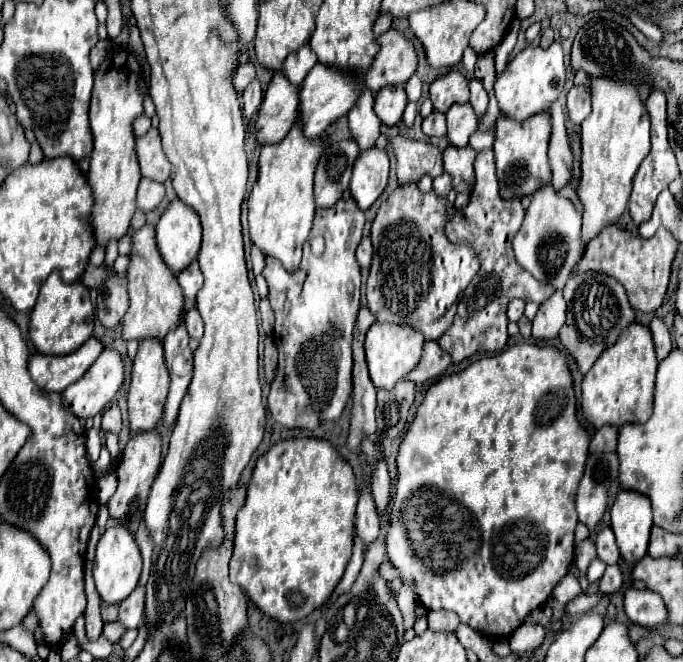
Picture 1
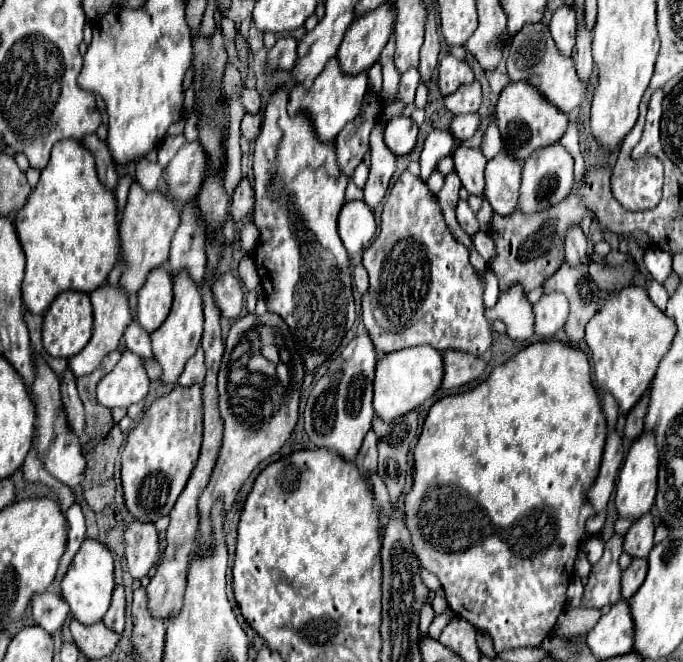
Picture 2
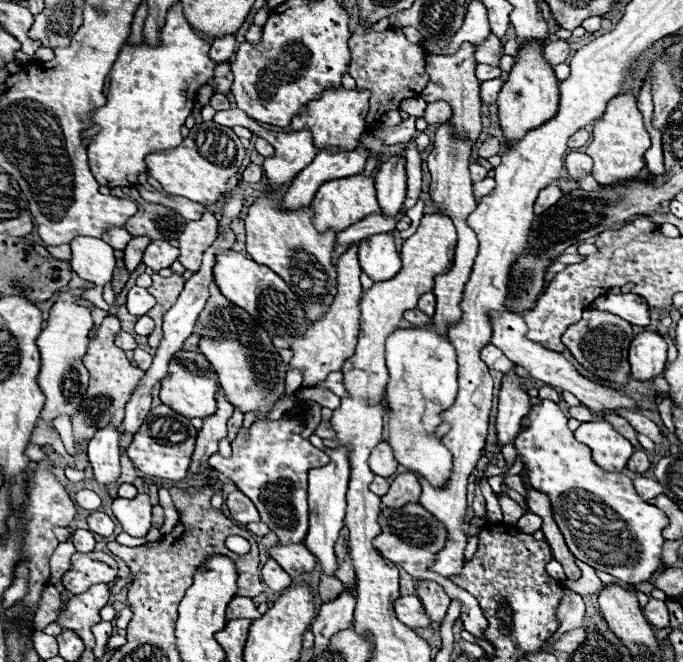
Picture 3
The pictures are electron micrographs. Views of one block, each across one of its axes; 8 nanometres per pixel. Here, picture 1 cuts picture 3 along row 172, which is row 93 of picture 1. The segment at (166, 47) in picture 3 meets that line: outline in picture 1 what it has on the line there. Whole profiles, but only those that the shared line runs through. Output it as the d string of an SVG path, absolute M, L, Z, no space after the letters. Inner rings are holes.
M114 50L94 74L94 92L90 104L90 128L94 134L94 150L90 156L88 184L94 192L94 206L90 214L90 224L94 240L98 244L108 244L110 240L120 240L136 212L136 190L140 182L140 168L134 150L132 122L142 114L144 94L138 90L140 66L128 50Z

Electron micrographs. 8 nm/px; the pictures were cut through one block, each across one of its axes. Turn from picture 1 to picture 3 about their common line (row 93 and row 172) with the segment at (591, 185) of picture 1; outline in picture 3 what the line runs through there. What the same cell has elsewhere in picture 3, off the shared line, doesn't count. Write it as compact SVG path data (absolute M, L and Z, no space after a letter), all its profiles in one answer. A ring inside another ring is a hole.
M626 92L626 94L612 98L608 102L606 114L594 124L592 142L586 150L586 154L594 160L592 176L604 186L632 178L646 166L644 152L648 148L650 148L650 136L644 128L644 120L642 120L640 110L636 108L634 92Z

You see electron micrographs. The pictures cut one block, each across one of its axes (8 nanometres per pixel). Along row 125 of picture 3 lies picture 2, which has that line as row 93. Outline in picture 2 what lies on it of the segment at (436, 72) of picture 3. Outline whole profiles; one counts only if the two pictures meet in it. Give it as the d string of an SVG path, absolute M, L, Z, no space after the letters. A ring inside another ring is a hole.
M474 80L472 84L468 84L464 88L458 88L454 94L448 94L444 98L444 106L452 114L468 114L468 112L478 112L480 100L482 100L480 82Z

